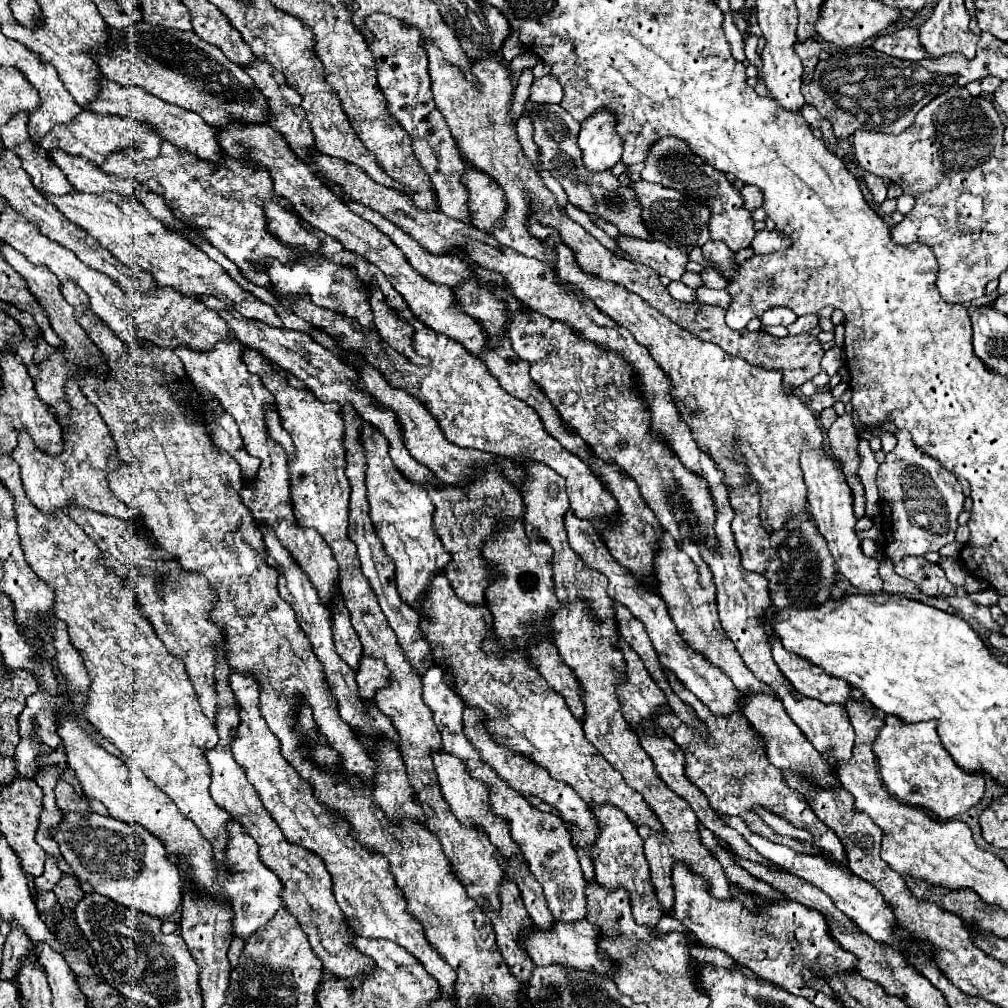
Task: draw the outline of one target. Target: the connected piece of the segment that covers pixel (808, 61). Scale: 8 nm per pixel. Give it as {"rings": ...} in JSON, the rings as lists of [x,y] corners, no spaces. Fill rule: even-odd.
{"rings":[[[807,39],[803,43],[795,43],[795,53],[799,55],[801,63],[803,63],[803,69],[805,69],[805,75],[809,77],[819,61],[819,53],[821,53],[821,45],[815,41],[815,39]]]}

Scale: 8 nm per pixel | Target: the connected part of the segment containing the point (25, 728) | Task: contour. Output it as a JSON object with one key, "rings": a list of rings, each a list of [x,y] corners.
{"rings":[[[35,691],[26,699],[26,707],[19,717],[19,735],[31,735],[31,727],[35,729],[35,735],[47,743],[47,747],[57,749],[63,741],[57,735],[55,727],[55,711],[65,703],[65,695],[43,695],[43,691]]]}

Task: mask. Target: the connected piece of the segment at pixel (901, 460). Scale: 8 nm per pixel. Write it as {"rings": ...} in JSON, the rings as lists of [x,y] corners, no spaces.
{"rings":[[[907,431],[897,435],[899,443],[895,451],[887,453],[885,461],[879,465],[877,471],[877,487],[879,487],[879,503],[883,509],[883,537],[885,547],[883,553],[891,563],[899,563],[907,555],[923,557],[931,551],[939,551],[943,545],[955,541],[955,529],[957,529],[957,517],[963,511],[965,495],[961,491],[961,485],[957,483],[955,475],[941,467],[941,463],[927,453],[919,451],[919,447],[911,441],[911,435]]]}

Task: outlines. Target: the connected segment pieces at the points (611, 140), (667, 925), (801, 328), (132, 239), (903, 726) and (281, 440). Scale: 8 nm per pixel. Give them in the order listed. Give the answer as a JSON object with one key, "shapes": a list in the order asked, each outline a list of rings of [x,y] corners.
{"shapes":[[[[599,111],[595,115],[591,115],[589,119],[585,119],[581,123],[581,131],[579,131],[579,149],[583,153],[583,165],[587,167],[587,171],[591,173],[599,173],[599,171],[607,171],[611,169],[623,153],[623,145],[619,135],[615,133],[615,117],[609,111]]],[[[665,915],[665,917],[661,917],[661,921],[657,923],[657,933],[663,933],[663,935],[667,935],[667,933],[673,933],[673,931],[679,931],[679,933],[687,933],[687,927],[683,927],[683,923],[679,923],[675,917],[669,917],[669,915]]],[[[803,315],[803,317],[797,317],[797,321],[791,323],[787,329],[789,329],[789,333],[797,335],[797,333],[807,333],[807,331],[811,331],[817,323],[819,323],[819,321],[817,321],[815,315]]],[[[69,193],[61,197],[47,197],[71,223],[85,229],[91,237],[95,237],[107,251],[111,251],[125,265],[137,265],[153,275],[157,285],[173,287],[175,291],[187,297],[213,295],[225,301],[229,307],[237,309],[243,317],[261,319],[271,327],[283,327],[281,319],[273,311],[273,307],[259,301],[253,293],[241,289],[229,273],[215,261],[211,261],[199,247],[181,237],[179,233],[167,231],[157,219],[149,215],[149,211],[133,197],[123,197],[117,193]]],[[[887,715],[879,731],[873,751],[881,765],[881,779],[887,789],[911,805],[925,807],[941,819],[951,819],[969,811],[983,795],[985,781],[981,773],[967,773],[953,763],[953,757],[943,747],[937,735],[937,723],[903,723],[899,717]]],[[[269,405],[265,409],[265,425],[267,425],[267,431],[269,431],[269,437],[273,443],[281,445],[285,449],[285,455],[287,455],[287,461],[295,459],[295,447],[293,447],[293,439],[291,435],[285,431],[285,427],[281,425],[281,419],[279,419],[279,413]]]]}

